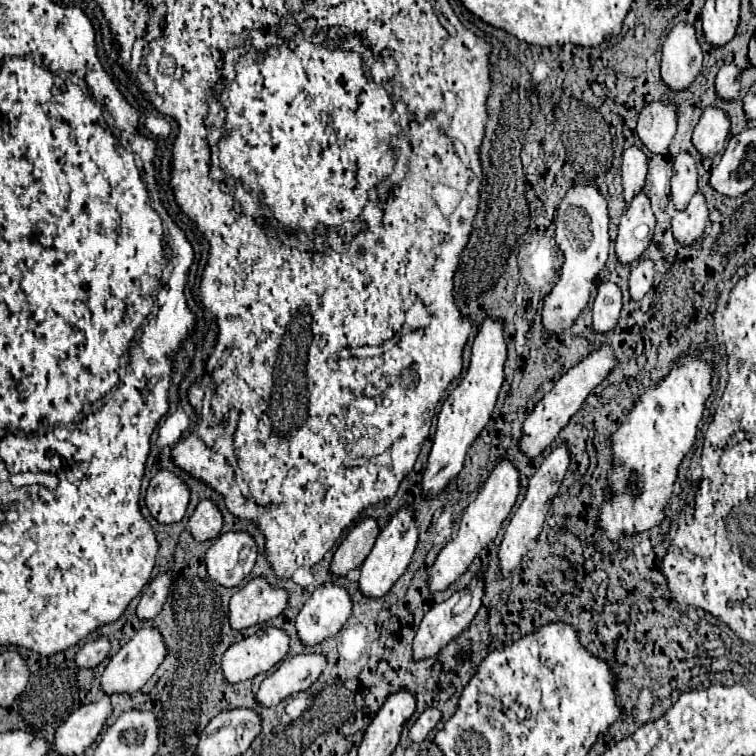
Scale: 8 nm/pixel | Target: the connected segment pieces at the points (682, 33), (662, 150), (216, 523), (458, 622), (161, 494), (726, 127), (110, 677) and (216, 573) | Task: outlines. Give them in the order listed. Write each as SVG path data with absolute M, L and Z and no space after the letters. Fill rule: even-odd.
M678 22L662 46L662 80L672 90L688 88L702 68L702 48L696 28L690 22Z
M678 102L646 104L638 116L636 134L654 154L666 154L678 126Z
M202 500L188 524L194 540L204 542L204 540L214 540L220 536L222 530L222 512L212 500Z
M476 574L472 578L472 582L462 590L462 592L454 592L448 600L444 600L442 604L436 604L432 606L420 628L418 628L418 634L414 636L414 644L412 644L412 650L414 650L414 658L420 660L420 658L428 658L428 656L434 656L440 652L440 648L444 648L452 638L460 636L462 630L472 622L472 618L476 616L478 608L482 606L482 596L484 596L484 580L480 578L480 574ZM478 584L478 586L476 586Z
M158 470L146 492L146 506L158 522L180 522L190 502L190 488L172 470Z
M708 106L694 128L692 142L702 156L716 156L724 152L726 140L730 136L730 118L718 106Z
M142 626L134 632L134 636L110 658L104 674L102 674L102 692L106 694L120 694L120 692L136 692L142 688L148 678L158 670L166 656L166 644L162 632L154 626Z
M226 532L206 552L208 574L222 586L238 586L250 574L256 556L258 544L248 532Z

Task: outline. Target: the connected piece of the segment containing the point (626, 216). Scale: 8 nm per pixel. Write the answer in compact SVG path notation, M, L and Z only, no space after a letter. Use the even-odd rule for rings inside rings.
M640 190L626 206L618 224L616 256L622 264L634 262L644 252L652 238L654 224L656 218L650 208L650 196L646 190Z

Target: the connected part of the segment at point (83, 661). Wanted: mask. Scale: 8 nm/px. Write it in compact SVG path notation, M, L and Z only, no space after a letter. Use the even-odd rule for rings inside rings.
M106 636L94 638L90 642L86 642L78 654L76 654L76 664L84 666L84 668L94 668L98 666L110 652L110 640Z

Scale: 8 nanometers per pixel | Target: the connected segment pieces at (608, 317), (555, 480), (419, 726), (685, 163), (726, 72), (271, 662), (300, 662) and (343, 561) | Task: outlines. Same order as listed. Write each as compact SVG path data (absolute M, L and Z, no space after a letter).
M604 280L598 282L598 292L592 304L592 316L594 316L594 330L596 332L608 332L616 326L618 314L622 308L622 292L618 284Z
M562 442L556 448L552 448L550 454L544 456L542 464L536 468L534 476L530 478L530 484L528 484L528 490L524 494L524 500L522 500L520 508L514 512L514 516L512 516L512 520L508 524L508 530L504 534L504 540L500 544L500 550L498 550L500 566L502 566L502 574L504 576L508 576L520 564L522 556L526 554L526 546L538 538L538 534L542 530L542 524L544 524L544 518L546 518L546 514L550 510L552 498L558 494L558 488L560 488L560 484L564 480L564 474L568 470L568 466L570 466L570 450L568 450L566 442Z
M426 708L420 714L420 718L416 720L416 724L410 728L410 740L412 742L418 742L418 744L424 742L430 736L430 732L436 728L436 724L440 722L440 718L442 718L442 712L440 710Z
M680 152L674 158L674 176L672 176L672 202L676 210L686 208L696 190L698 190L696 160L690 152Z
M724 64L716 76L716 94L724 100L732 100L740 92L740 74L742 70L736 64Z
M268 626L268 628L262 628L258 630L256 634L232 644L224 656L222 656L222 670L224 670L224 676L230 684L236 684L240 680L248 680L248 678L254 678L256 674L260 672L268 672L272 666L276 666L278 662L282 662L282 658L288 654L290 650L290 636L286 630L282 628L276 628L276 626Z
M298 654L284 660L276 674L270 674L260 684L256 700L262 706L276 706L286 696L310 688L326 668L326 662L326 654Z
M370 516L362 518L344 538L344 542L334 552L334 560L330 564L332 574L344 576L350 570L354 570L358 564L364 562L364 558L370 554L376 538L380 534L378 522Z

